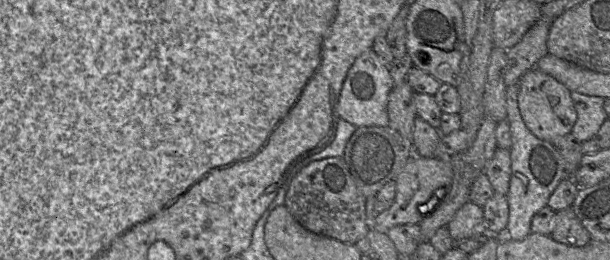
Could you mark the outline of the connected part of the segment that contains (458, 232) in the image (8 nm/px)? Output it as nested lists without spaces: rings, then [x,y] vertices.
[[[466,202],[455,213],[447,229],[454,242],[487,233],[483,207]]]

